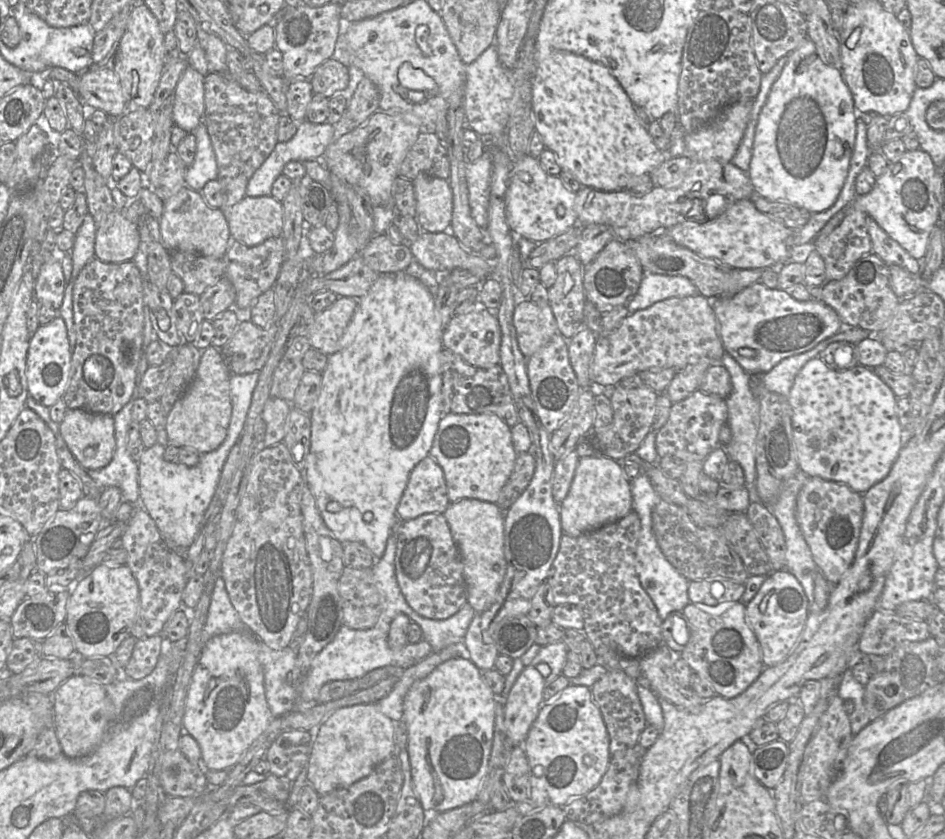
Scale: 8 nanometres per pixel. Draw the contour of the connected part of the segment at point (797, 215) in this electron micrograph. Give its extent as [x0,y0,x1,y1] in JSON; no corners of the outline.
[750,193,812,230]

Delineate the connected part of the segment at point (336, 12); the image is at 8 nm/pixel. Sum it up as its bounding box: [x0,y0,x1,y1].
[275,1,341,81]

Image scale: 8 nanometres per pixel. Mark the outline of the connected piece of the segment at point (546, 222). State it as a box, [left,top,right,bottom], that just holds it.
[506,154,577,243]

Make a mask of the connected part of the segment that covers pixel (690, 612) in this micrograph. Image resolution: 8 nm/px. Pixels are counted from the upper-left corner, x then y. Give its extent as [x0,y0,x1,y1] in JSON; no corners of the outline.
[680,601,764,699]

